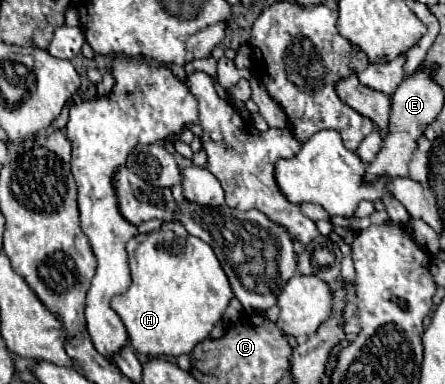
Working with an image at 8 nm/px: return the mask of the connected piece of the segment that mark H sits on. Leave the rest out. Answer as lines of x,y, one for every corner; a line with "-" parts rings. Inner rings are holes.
179,223
163,225
159,231
151,231
145,235
137,233
135,237
129,239
125,249
131,271
131,285
125,293
111,299
111,307
121,317
129,333
131,347
141,357
155,357
155,359
179,357
191,353
191,349
211,333
211,329
223,317
223,311
233,297
227,275
223,273
213,249
205,241
187,235
187,231

